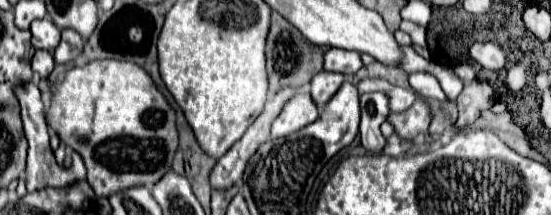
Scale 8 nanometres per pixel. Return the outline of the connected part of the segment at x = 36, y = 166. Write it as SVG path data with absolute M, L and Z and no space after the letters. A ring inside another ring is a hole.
M28 83L28 85L16 85L16 99L20 103L20 117L22 117L22 127L24 127L24 135L28 141L28 167L26 167L26 187L28 191L40 191L46 187L64 187L64 185L72 185L72 181L82 181L86 179L86 168L82 157L78 153L72 155L72 165L65 168L56 163L54 153L48 145L48 125L44 121L44 103L40 99L40 89L36 83Z

